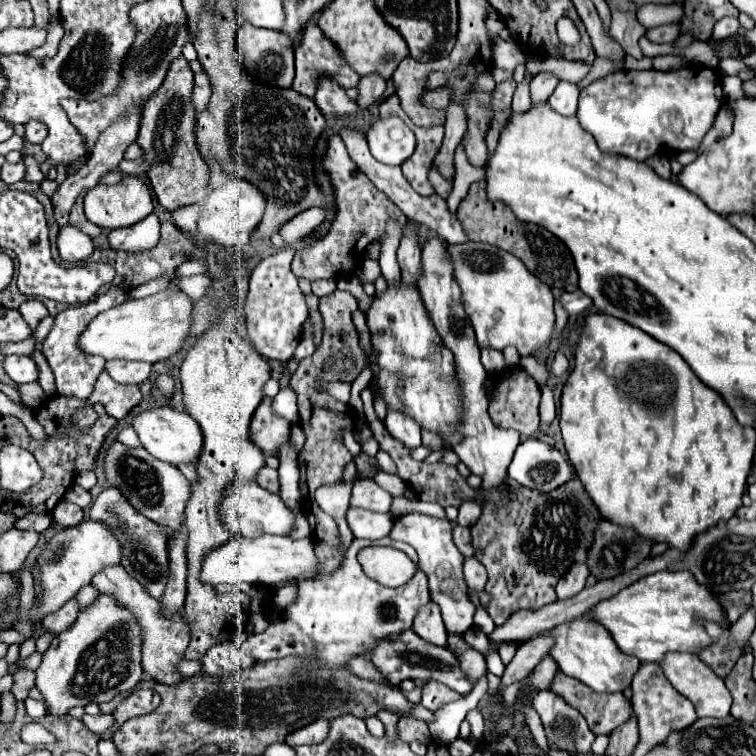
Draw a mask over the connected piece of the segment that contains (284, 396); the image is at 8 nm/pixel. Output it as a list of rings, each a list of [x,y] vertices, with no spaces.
[[[289,388],[281,390],[281,392],[273,398],[271,408],[273,408],[275,414],[283,416],[283,418],[285,418],[287,422],[291,422],[291,424],[295,424],[295,422],[299,420],[299,416],[297,416],[297,402],[295,402],[295,396],[289,394]]]

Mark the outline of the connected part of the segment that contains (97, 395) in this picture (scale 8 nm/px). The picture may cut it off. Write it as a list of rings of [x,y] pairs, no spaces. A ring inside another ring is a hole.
[[[103,370],[95,382],[95,390],[89,396],[89,404],[103,404],[107,414],[121,420],[127,412],[141,402],[141,388],[135,384],[119,384],[111,380],[111,376]]]

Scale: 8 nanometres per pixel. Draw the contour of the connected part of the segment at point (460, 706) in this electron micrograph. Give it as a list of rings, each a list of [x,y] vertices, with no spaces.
[[[483,678],[477,688],[473,688],[469,694],[461,696],[457,702],[445,704],[435,712],[435,720],[429,722],[429,730],[433,738],[439,744],[449,744],[459,736],[459,724],[465,720],[467,712],[477,708],[479,700],[487,694],[487,680]]]

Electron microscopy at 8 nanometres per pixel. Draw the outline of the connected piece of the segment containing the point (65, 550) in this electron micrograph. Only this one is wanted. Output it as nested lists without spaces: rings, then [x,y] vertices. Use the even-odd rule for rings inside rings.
[[[87,520],[73,528],[59,530],[53,534],[41,554],[37,556],[37,562],[41,566],[41,608],[35,608],[29,612],[29,620],[33,622],[37,616],[45,616],[61,608],[67,600],[71,600],[83,586],[91,582],[95,574],[99,574],[103,568],[119,566],[121,564],[121,544],[117,536],[111,532],[107,524],[101,524],[99,520]]]

